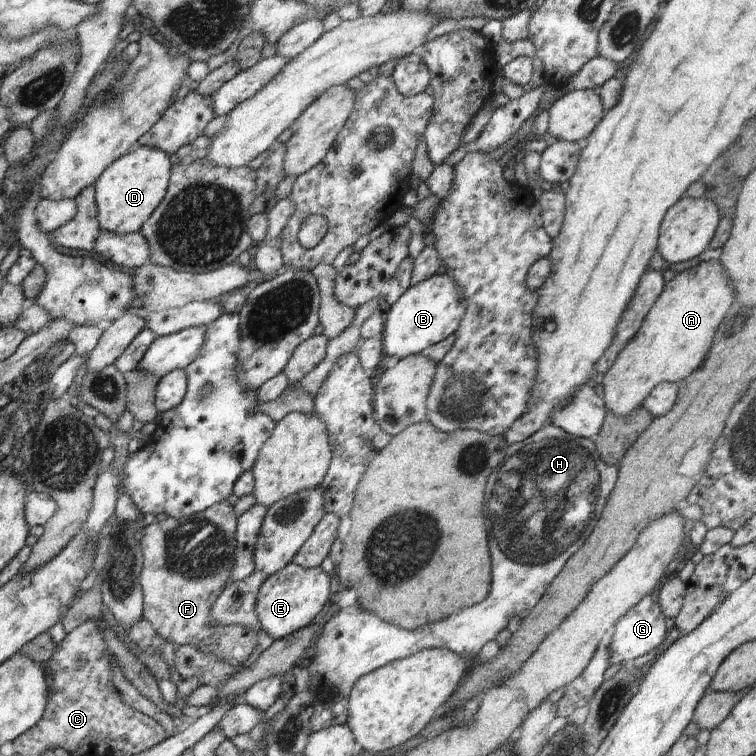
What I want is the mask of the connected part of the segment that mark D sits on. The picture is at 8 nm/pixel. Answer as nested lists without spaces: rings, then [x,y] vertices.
[[[150,146],[135,147],[131,153],[120,157],[116,162],[110,164],[100,174],[100,178],[94,184],[97,219],[101,230],[104,232],[114,232],[114,234],[128,234],[140,231],[142,225],[164,200],[167,188],[169,187],[172,168],[173,164],[170,162],[170,156],[164,154],[162,150],[150,148]]]

